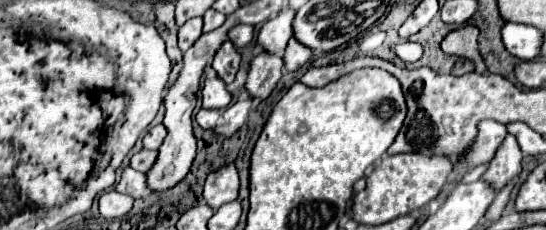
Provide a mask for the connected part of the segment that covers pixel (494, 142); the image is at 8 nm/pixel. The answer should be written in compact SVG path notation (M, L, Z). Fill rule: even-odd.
M482 121L478 125L478 139L472 143L472 147L466 151L466 155L456 165L458 167L458 175L462 177L468 167L490 163L494 159L498 147L506 139L506 135L508 135L508 131L506 131L506 127L502 123Z

